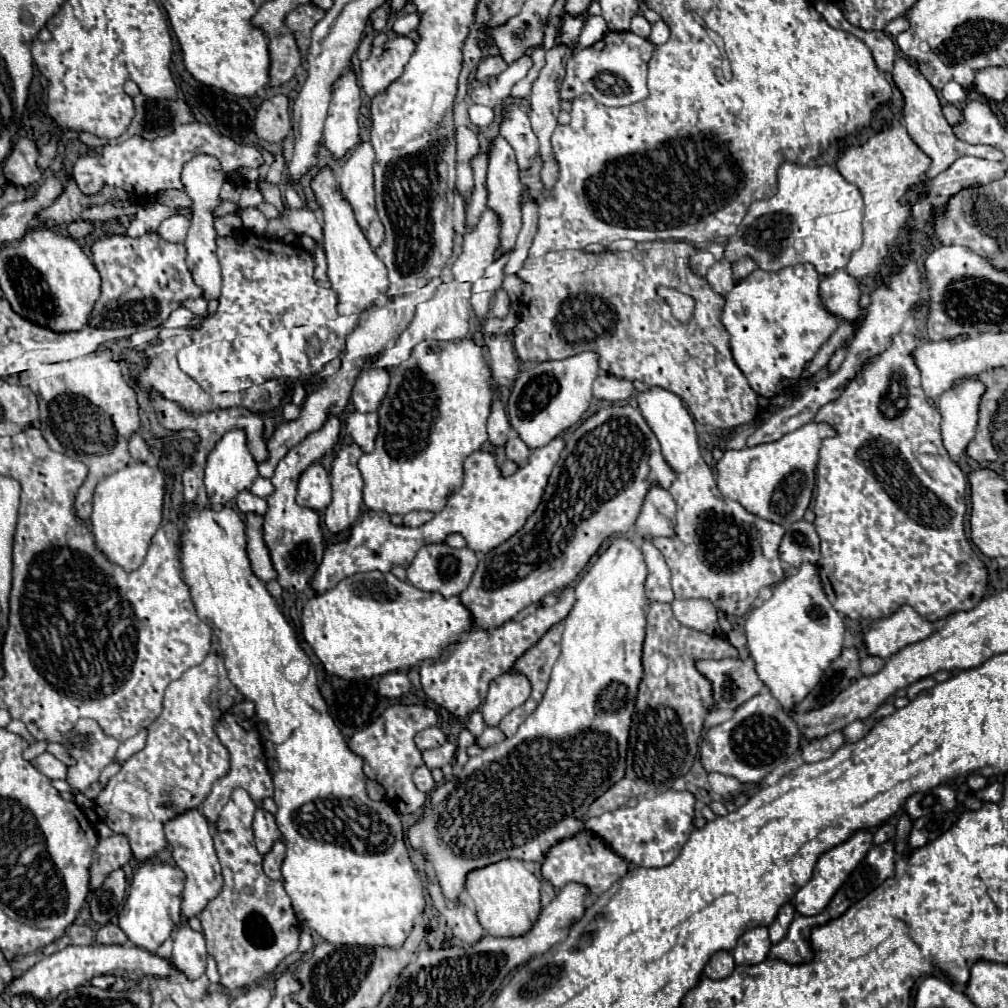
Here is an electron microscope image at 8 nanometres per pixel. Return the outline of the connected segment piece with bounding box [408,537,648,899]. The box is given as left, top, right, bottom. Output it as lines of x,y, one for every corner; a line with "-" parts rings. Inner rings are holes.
614,537
608,545
608,549
596,559
596,563
588,569
588,573
580,579
576,585
576,603
572,611
568,613
564,621
564,635
562,635
562,653
558,661
552,667
550,683
544,693
544,699
540,701
538,709
518,727
516,735
512,739
504,739
502,743
486,747
478,757
470,757
470,761
454,775
450,781
446,781
442,787
434,789
432,793
432,813
426,815
422,821
418,821
410,831
408,831
408,841
412,847
424,849
426,857
430,859
430,865
436,873
438,883
442,885
442,891
450,899
458,899
462,889
464,889
464,877
470,869
488,865
490,861
500,861
502,857
516,857
524,861
542,861
544,851
566,839
572,837
574,833
584,829
584,823
578,821
582,813
590,807
594,799
598,799
610,785
620,781
624,777
624,763
626,763
626,749
628,749
628,729
630,729
630,717
634,711
634,701
636,701
636,691
638,691
638,681
642,679
642,643
644,643
644,633
646,633
646,615
644,615
644,605
646,605
646,593
644,593
644,581
646,581
648,569
644,561
642,549
628,537

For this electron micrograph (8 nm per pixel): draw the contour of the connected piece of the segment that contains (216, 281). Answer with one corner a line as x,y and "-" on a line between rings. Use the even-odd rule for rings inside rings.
198,153
194,155
182,169
182,183
184,191
192,199
192,225
188,231
188,237
184,241
188,257
188,269
196,281
204,289
204,299
218,299
220,297
220,265
216,257
216,229
214,229
214,209
222,203
220,189
226,183
226,175
222,171
222,165
216,157

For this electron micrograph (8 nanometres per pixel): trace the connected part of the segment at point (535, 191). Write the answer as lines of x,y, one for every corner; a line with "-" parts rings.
536,157
536,161
534,161
534,167
532,167
530,171
522,173
522,183
524,183
524,185
528,185
528,187
532,189
532,193
530,193
530,199
536,199
536,197
542,193
542,183
540,183
540,177
538,177
538,171
540,171
540,167
542,167
542,159
540,159
540,157

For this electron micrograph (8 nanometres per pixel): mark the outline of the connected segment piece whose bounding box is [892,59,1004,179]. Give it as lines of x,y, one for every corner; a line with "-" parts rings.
896,59
892,77
894,77
896,87
902,91
904,101
906,101
906,105
904,105
904,125
908,129
908,135
932,159
932,165
926,171
928,179
934,179
936,175
946,171
958,157
964,157
964,155
974,155
974,157
984,157
984,159
994,159
994,161
1002,161
1004,159
1004,153
1000,149
996,149
996,147
972,145
972,143
966,143
966,141
962,141
962,139
958,139
954,135
950,123
942,115
942,105
938,101
938,95
936,95
934,87
906,59

